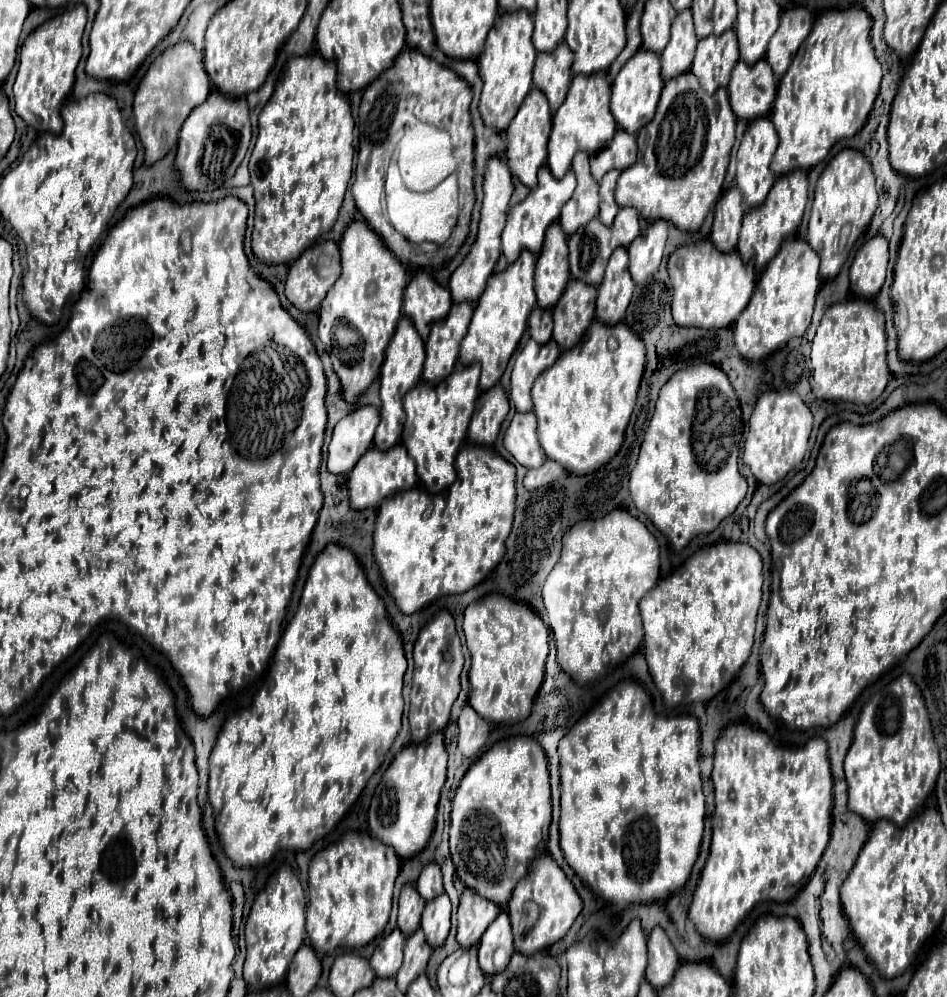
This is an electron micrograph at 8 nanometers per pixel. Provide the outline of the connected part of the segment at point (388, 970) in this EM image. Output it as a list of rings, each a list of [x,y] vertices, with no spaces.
[[[395,928],[389,936],[385,936],[377,944],[377,948],[369,960],[371,968],[375,970],[377,976],[385,978],[385,976],[397,974],[397,970],[403,962],[403,942],[405,942],[405,934],[399,928]]]

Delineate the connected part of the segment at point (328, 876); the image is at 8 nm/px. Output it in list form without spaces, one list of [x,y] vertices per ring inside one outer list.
[[[349,832],[343,836],[341,842],[315,854],[309,866],[309,902],[307,902],[305,930],[317,954],[329,954],[341,946],[361,948],[383,932],[391,914],[393,884],[399,872],[399,864],[401,860],[395,854],[395,850],[391,850],[391,846],[379,842],[367,832]]]

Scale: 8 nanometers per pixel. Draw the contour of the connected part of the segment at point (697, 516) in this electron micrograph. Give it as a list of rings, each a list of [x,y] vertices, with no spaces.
[[[695,364],[695,366],[687,366],[679,372],[675,372],[667,382],[665,386],[661,388],[659,392],[659,398],[657,398],[657,404],[655,404],[655,412],[653,412],[653,418],[649,422],[649,428],[645,432],[645,440],[641,444],[641,452],[639,452],[639,458],[637,458],[637,464],[631,472],[631,478],[629,478],[629,492],[631,492],[631,498],[637,506],[639,512],[647,514],[651,518],[651,522],[671,540],[673,548],[675,550],[681,550],[687,546],[687,542],[695,536],[695,534],[705,534],[705,532],[713,532],[719,522],[723,518],[727,518],[729,514],[735,512],[735,508],[741,504],[741,500],[745,498],[747,494],[747,480],[745,476],[739,472],[739,464],[737,464],[737,458],[739,458],[739,452],[741,452],[741,408],[739,408],[739,402],[737,402],[737,396],[729,384],[729,378],[725,376],[723,370],[719,370],[717,366],[713,364]]]

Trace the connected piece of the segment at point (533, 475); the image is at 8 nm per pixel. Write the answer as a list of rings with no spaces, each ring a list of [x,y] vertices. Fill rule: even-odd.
[[[545,460],[539,468],[529,468],[527,474],[525,474],[525,480],[523,480],[523,486],[527,490],[533,490],[533,488],[541,488],[541,486],[547,486],[551,482],[555,482],[555,478],[559,478],[563,474],[563,466],[557,464],[555,460]]]

